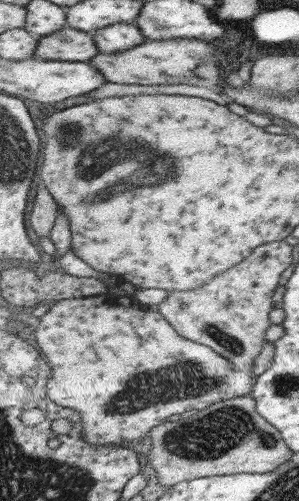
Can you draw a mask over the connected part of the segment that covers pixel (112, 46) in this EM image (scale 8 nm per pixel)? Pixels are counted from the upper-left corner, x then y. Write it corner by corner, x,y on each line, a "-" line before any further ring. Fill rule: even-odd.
117,22
91,33
100,52
123,52
145,41
143,31
136,23

